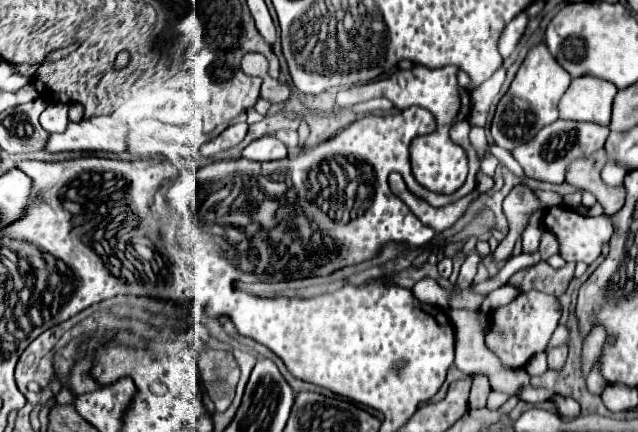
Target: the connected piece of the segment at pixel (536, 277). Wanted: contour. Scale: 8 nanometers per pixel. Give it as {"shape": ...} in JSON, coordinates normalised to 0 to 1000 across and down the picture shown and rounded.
{"shape":[[[846,604],[843,613],[803,637],[796,655],[812,664],[818,678],[850,674],[878,688],[890,669],[897,641],[900,641],[900,609],[887,609],[881,623],[865,623],[856,604]]]}

